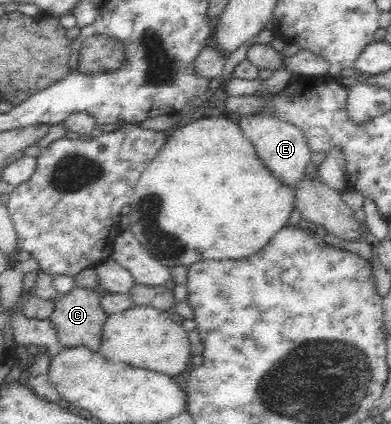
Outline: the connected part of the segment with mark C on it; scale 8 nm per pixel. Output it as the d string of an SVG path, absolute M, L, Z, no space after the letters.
M77 287L55 299L54 311L49 318L63 348L84 346L94 352L99 351L102 327L108 317L100 306L100 298L99 292L93 289Z

